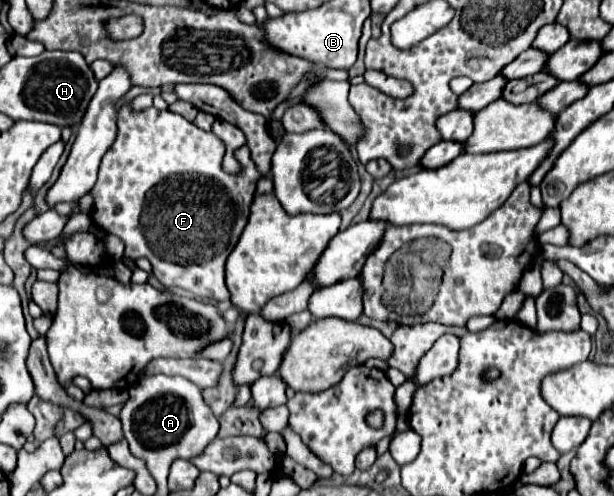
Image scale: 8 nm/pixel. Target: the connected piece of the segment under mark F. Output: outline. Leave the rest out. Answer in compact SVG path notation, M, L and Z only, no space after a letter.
M125 103L117 111L115 143L103 155L97 183L91 189L93 209L89 215L93 225L103 233L117 235L125 243L127 257L147 257L153 265L153 275L165 287L181 287L201 299L227 301L229 291L225 287L225 261L237 245L243 227L247 225L249 205L261 173L251 161L245 145L235 149L235 159L241 165L237 173L223 171L223 155L223 143L215 135L199 129L195 123L189 123L183 115L159 111L155 107L135 111L131 103Z

